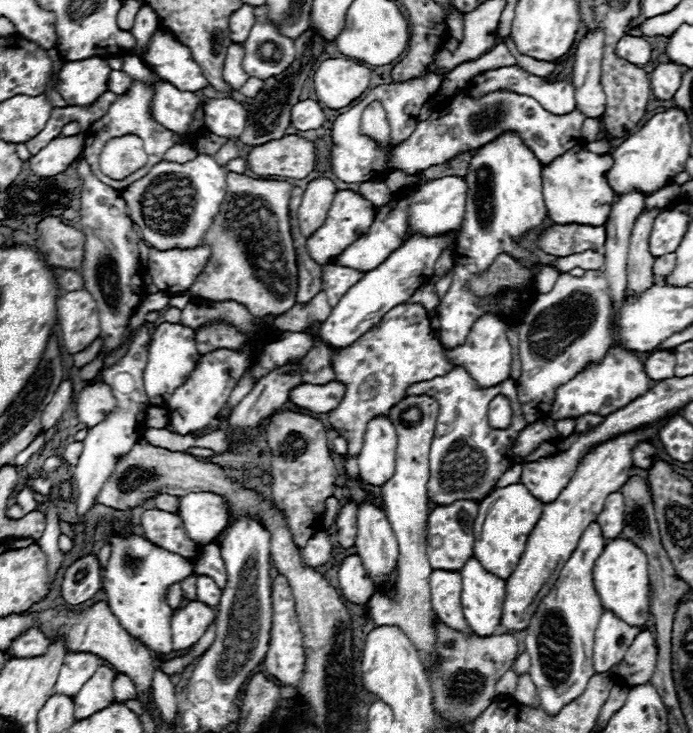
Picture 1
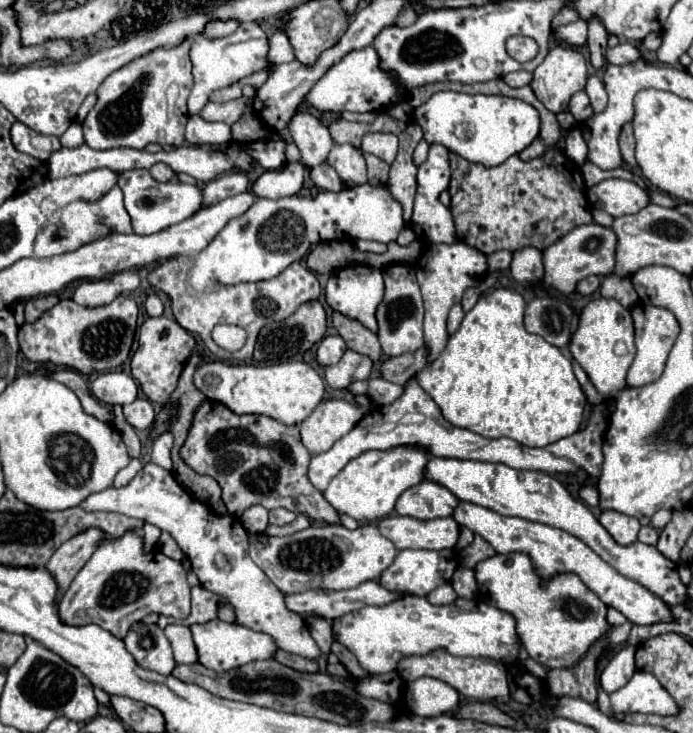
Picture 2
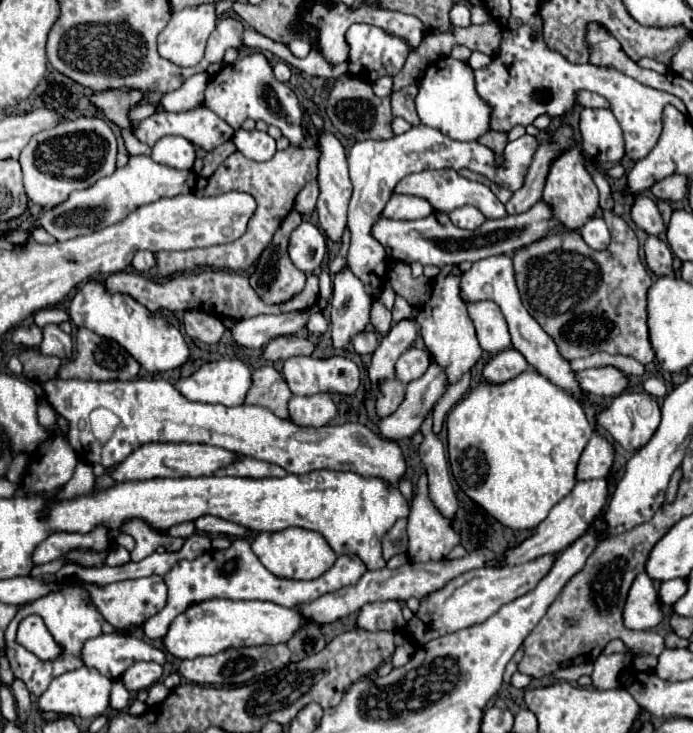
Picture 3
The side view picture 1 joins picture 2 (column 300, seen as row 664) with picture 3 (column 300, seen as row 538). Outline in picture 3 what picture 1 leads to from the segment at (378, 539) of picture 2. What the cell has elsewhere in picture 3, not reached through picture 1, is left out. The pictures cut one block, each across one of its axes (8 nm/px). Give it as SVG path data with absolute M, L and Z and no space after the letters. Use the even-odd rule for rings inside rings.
M236 538L228 550L208 550L196 560L180 560L166 576L168 586L168 604L162 612L152 616L144 622L142 632L150 640L160 640L168 632L170 622L182 614L188 606L212 598L228 598L228 600L268 600L280 606L302 606L308 604L322 594L336 592L344 586L356 584L362 574L366 572L364 562L358 556L338 556L334 566L324 572L320 578L314 580L290 580L290 578L278 578L266 566L258 560L258 556L252 552L250 542L246 538Z

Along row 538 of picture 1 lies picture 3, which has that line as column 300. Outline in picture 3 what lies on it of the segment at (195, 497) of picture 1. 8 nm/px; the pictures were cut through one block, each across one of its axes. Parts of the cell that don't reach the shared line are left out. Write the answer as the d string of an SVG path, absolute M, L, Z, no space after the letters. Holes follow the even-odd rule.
M312 180L298 194L298 198L294 202L294 210L300 212L300 214L304 214L304 216L312 214L316 210L316 198L318 198L318 184L316 184L316 180Z

